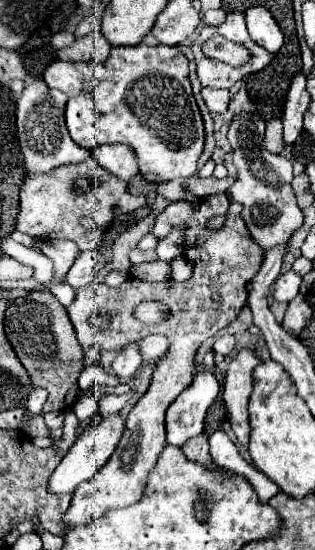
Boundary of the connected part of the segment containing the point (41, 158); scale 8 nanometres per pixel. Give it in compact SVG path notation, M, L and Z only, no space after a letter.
M36 79L28 83L16 101L16 135L20 141L20 151L24 155L24 167L28 175L44 175L60 165L68 163L80 163L84 161L90 151L76 145L64 123L64 105L66 95L58 89L46 87L44 79Z

